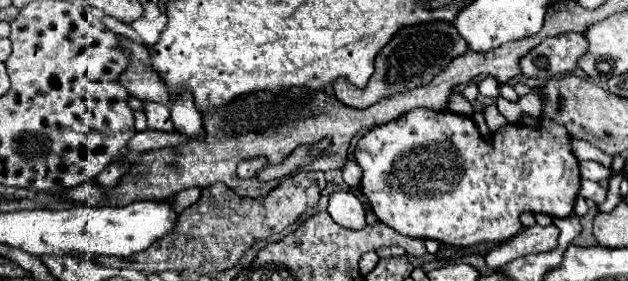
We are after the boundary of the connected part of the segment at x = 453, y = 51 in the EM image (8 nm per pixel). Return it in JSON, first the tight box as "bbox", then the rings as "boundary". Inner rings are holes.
{"bbox":[333,21,467,109],"boundary":[[[429,21],[429,23],[409,25],[409,27],[399,29],[393,35],[393,39],[379,51],[375,59],[375,73],[369,79],[369,85],[365,89],[357,89],[353,87],[351,81],[347,81],[345,77],[339,77],[333,83],[333,91],[337,99],[343,101],[345,105],[355,107],[355,109],[367,109],[389,95],[411,91],[411,89],[431,83],[431,79],[439,75],[439,71],[443,71],[443,67],[447,67],[451,59],[463,55],[465,51],[467,51],[467,43],[459,39],[459,31],[455,31],[453,23]]]}

